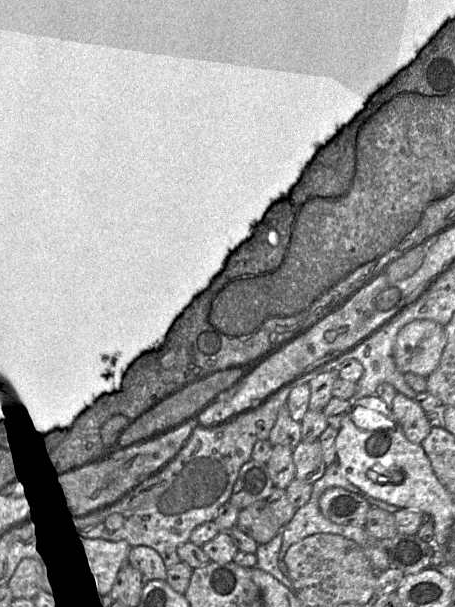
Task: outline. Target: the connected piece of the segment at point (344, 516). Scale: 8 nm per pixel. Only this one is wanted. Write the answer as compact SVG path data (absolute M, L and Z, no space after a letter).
M341 487L325 490L319 498L319 510L329 521L357 527L364 527L366 516L372 506L361 495Z

